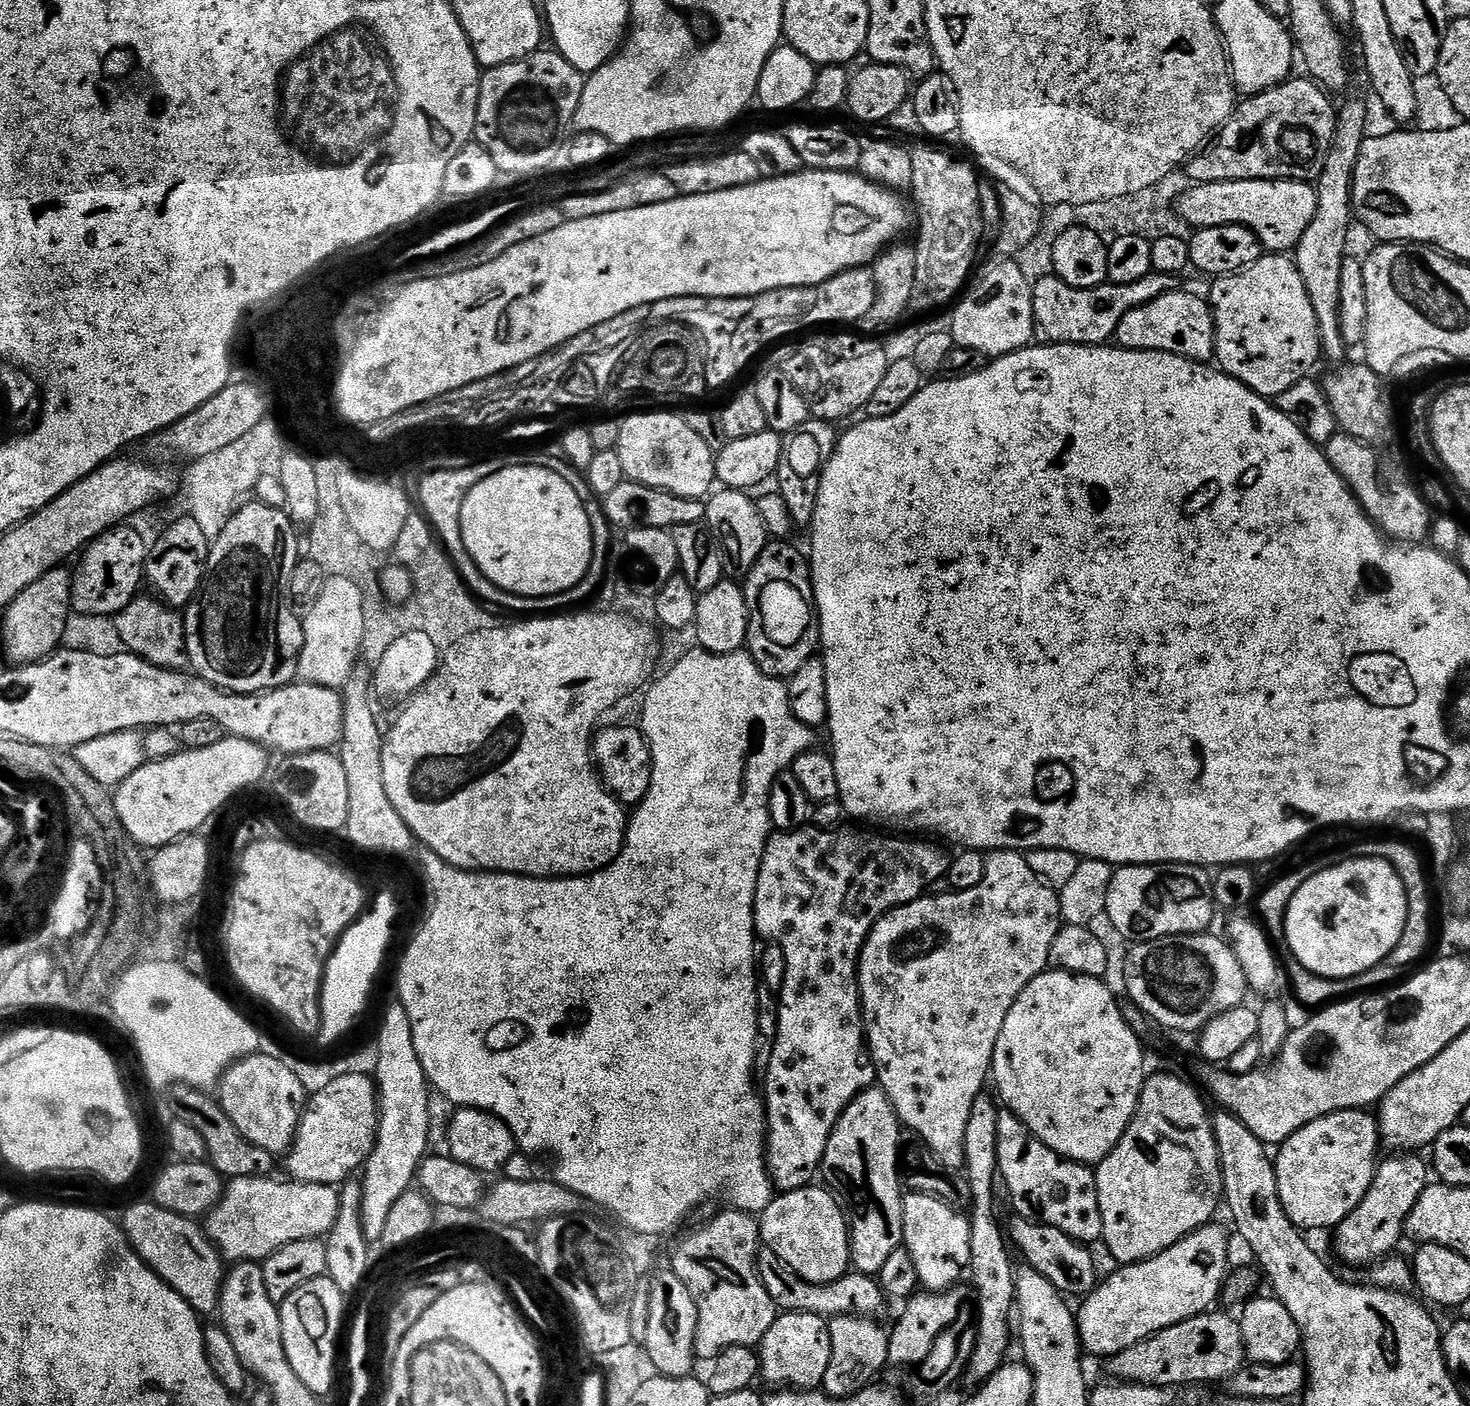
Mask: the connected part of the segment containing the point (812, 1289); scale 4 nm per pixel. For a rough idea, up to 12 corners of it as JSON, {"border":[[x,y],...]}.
{"border":[[774,1250],[756,1265],[781,1313],[872,1318],[886,1304],[879,1283],[855,1270],[806,1282]]}

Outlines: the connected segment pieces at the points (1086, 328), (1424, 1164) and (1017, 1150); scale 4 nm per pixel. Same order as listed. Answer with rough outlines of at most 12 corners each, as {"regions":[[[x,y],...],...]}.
{"regions":[[[1152,271],[1129,284],[1032,285],[1035,339],[1103,345],[1130,310],[1177,291]],[[1420,1154],[1381,1159],[1334,1229],[1348,1264],[1391,1257],[1430,1183]],[[1007,1110],[998,1176],[1015,1215],[1103,1237],[1095,1171]]]}

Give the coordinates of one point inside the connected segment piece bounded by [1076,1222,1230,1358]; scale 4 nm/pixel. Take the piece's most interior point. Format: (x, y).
(1130, 1305)

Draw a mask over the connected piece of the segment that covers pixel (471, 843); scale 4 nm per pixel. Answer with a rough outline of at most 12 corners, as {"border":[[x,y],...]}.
{"border":[[613,610],[443,653],[382,782],[464,872],[601,872],[596,719],[657,675]]}

